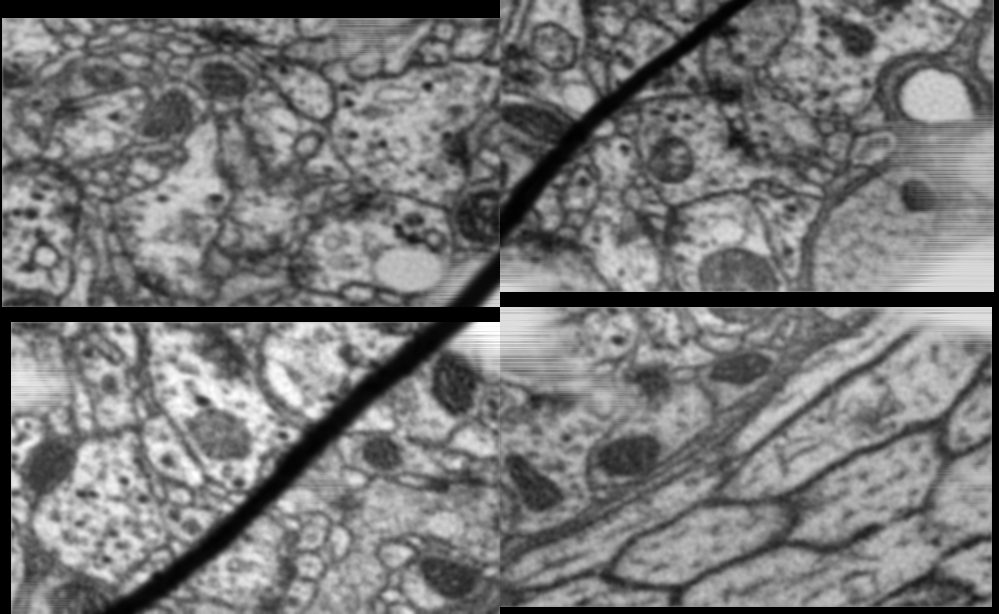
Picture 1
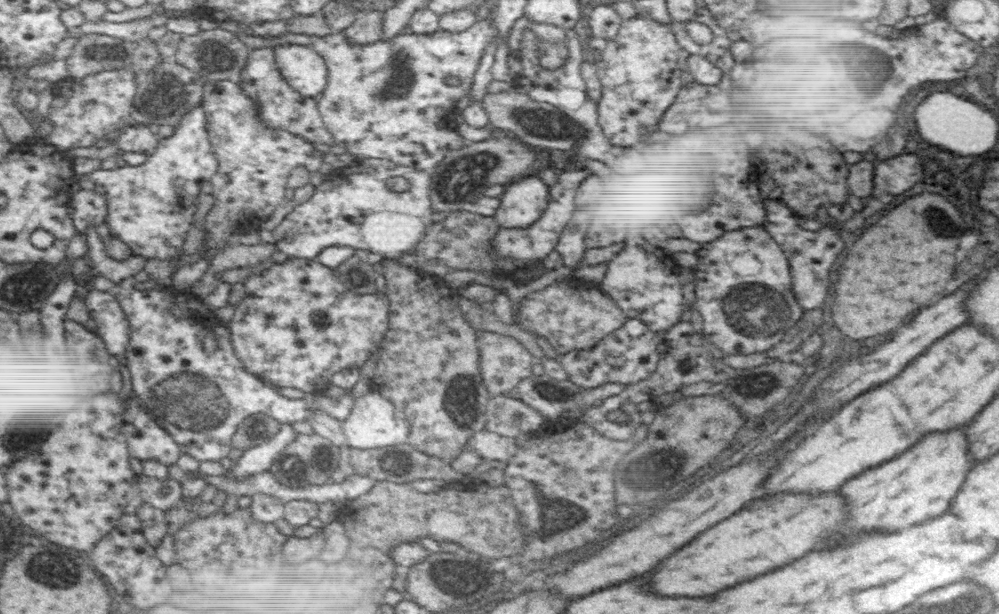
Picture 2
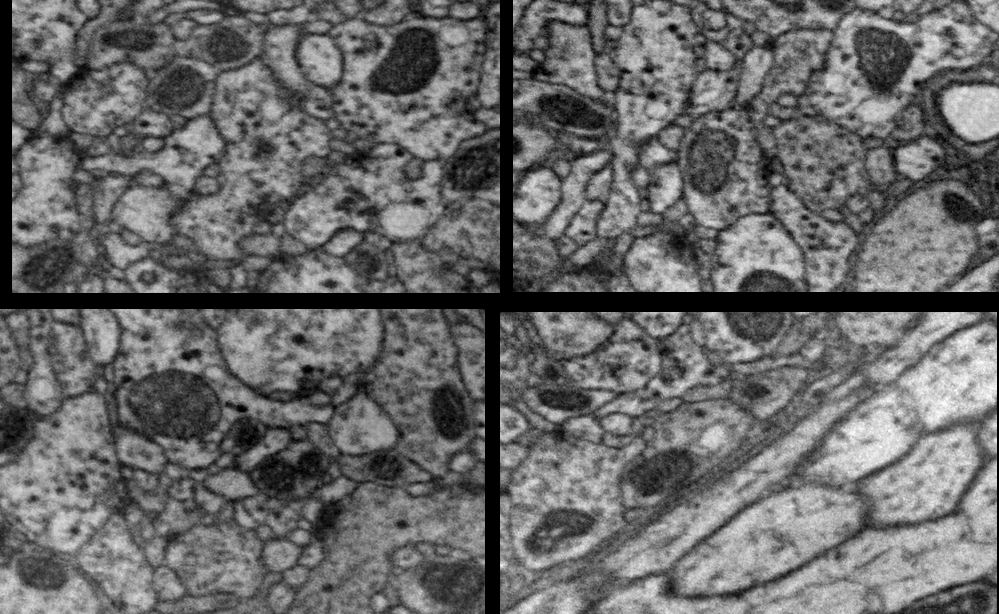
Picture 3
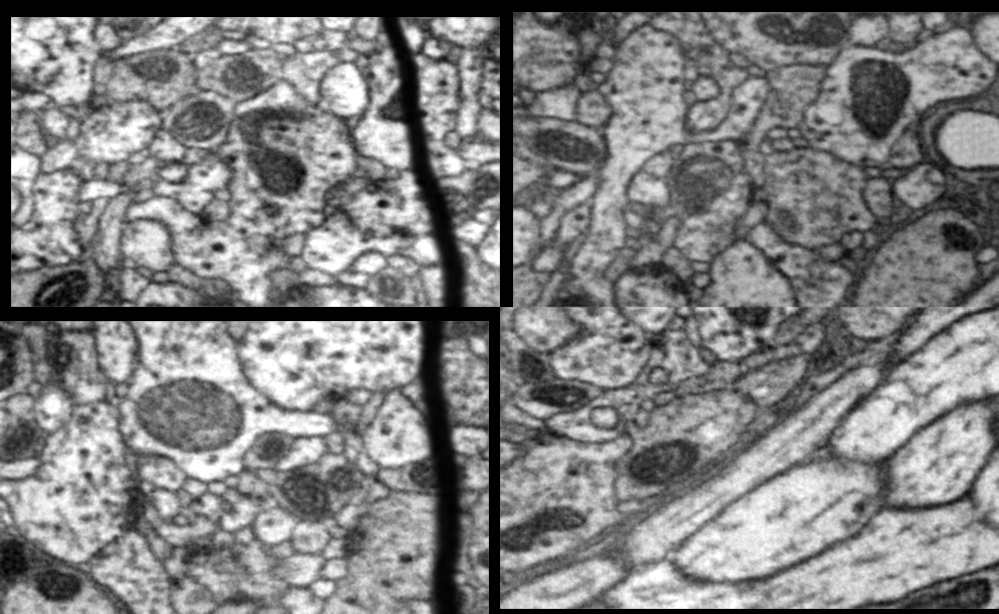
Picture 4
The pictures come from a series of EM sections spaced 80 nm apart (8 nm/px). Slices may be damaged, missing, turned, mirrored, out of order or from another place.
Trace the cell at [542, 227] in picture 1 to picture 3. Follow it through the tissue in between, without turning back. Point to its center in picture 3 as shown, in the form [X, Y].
[583, 227]

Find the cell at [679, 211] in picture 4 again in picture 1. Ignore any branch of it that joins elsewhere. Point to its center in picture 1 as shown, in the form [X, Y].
[690, 152]

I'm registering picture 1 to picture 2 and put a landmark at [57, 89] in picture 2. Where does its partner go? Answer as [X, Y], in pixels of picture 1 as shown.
[65, 113]

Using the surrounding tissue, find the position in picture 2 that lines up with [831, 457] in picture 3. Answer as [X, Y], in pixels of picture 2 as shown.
[834, 452]

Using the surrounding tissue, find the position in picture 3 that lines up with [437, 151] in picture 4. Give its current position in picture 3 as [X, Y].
[464, 116]

